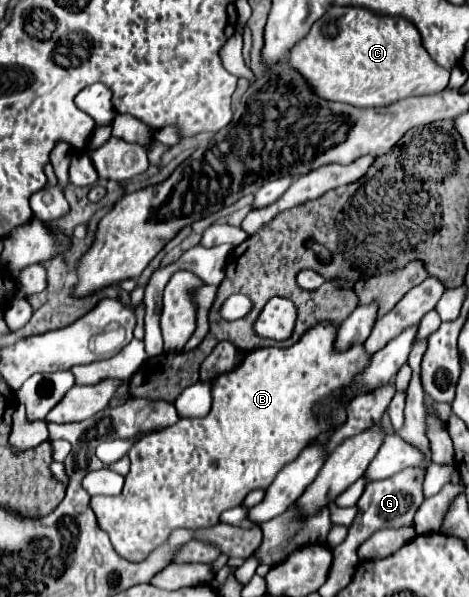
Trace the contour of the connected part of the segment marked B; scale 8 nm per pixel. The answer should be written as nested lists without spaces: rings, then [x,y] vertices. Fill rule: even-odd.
[[[322,320],[316,324],[316,328],[304,332],[304,336],[290,348],[270,346],[252,350],[236,370],[218,376],[212,388],[212,410],[204,418],[178,420],[176,424],[144,436],[134,444],[134,448],[128,452],[130,472],[124,478],[126,482],[122,494],[94,496],[90,502],[98,518],[98,526],[108,532],[114,550],[122,558],[142,562],[154,548],[164,544],[174,528],[208,528],[218,524],[220,514],[240,506],[250,490],[268,488],[276,474],[286,464],[296,460],[300,450],[306,448],[310,440],[330,428],[346,424],[344,404],[330,408],[324,416],[320,416],[316,410],[322,400],[338,398],[344,390],[348,390],[348,386],[354,384],[352,380],[366,368],[370,354],[366,354],[362,344],[350,350],[336,350],[336,332],[338,324]]]

